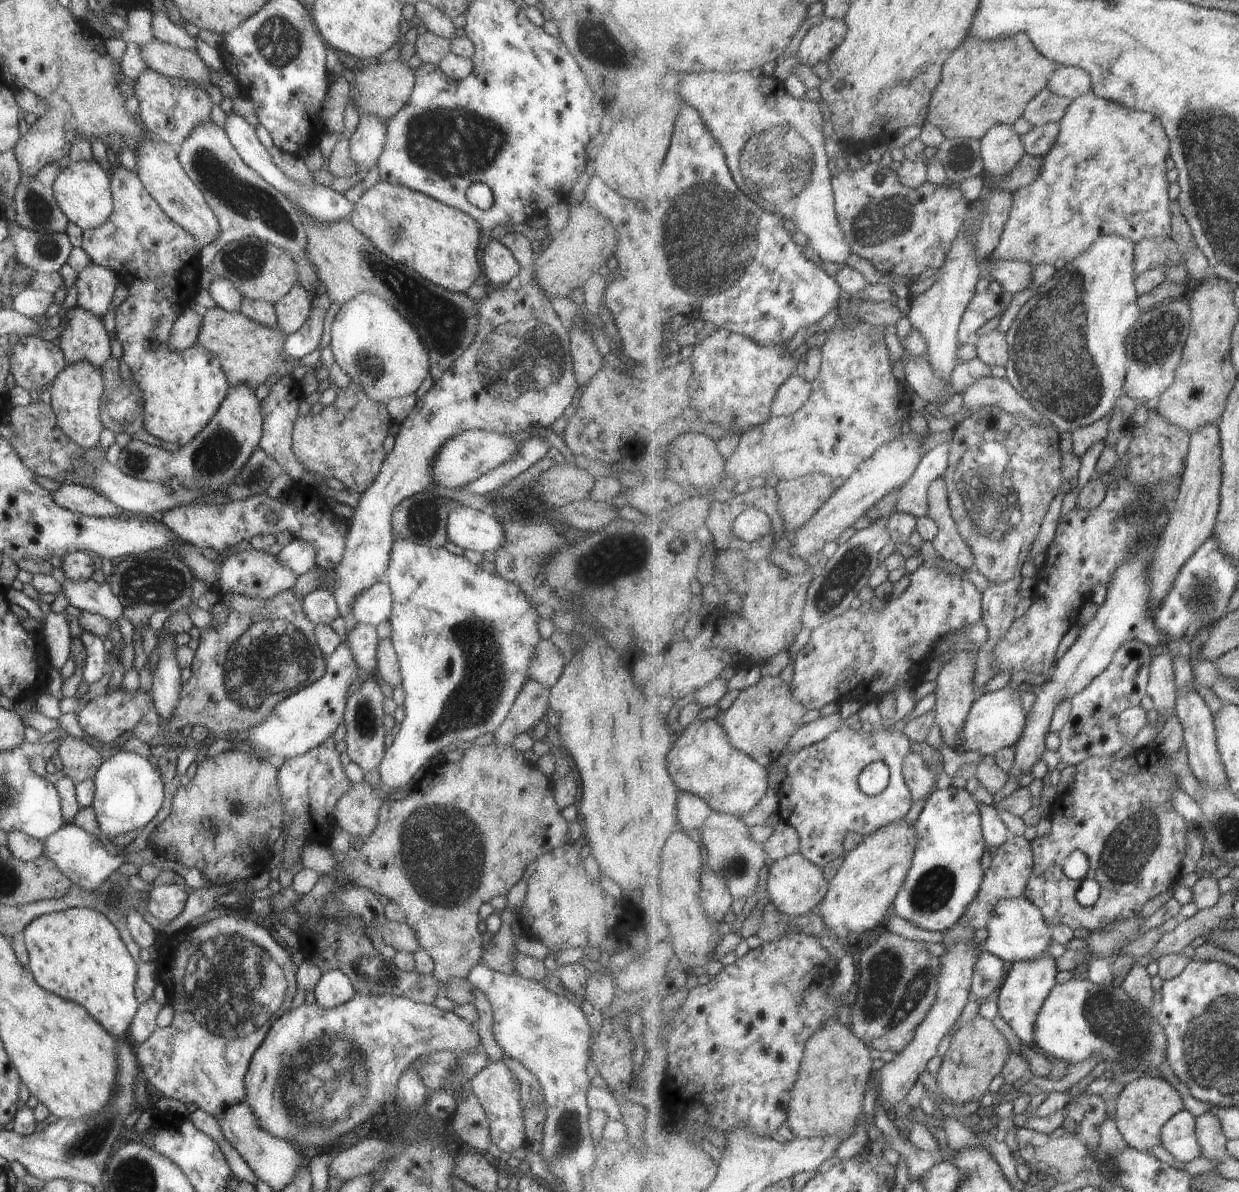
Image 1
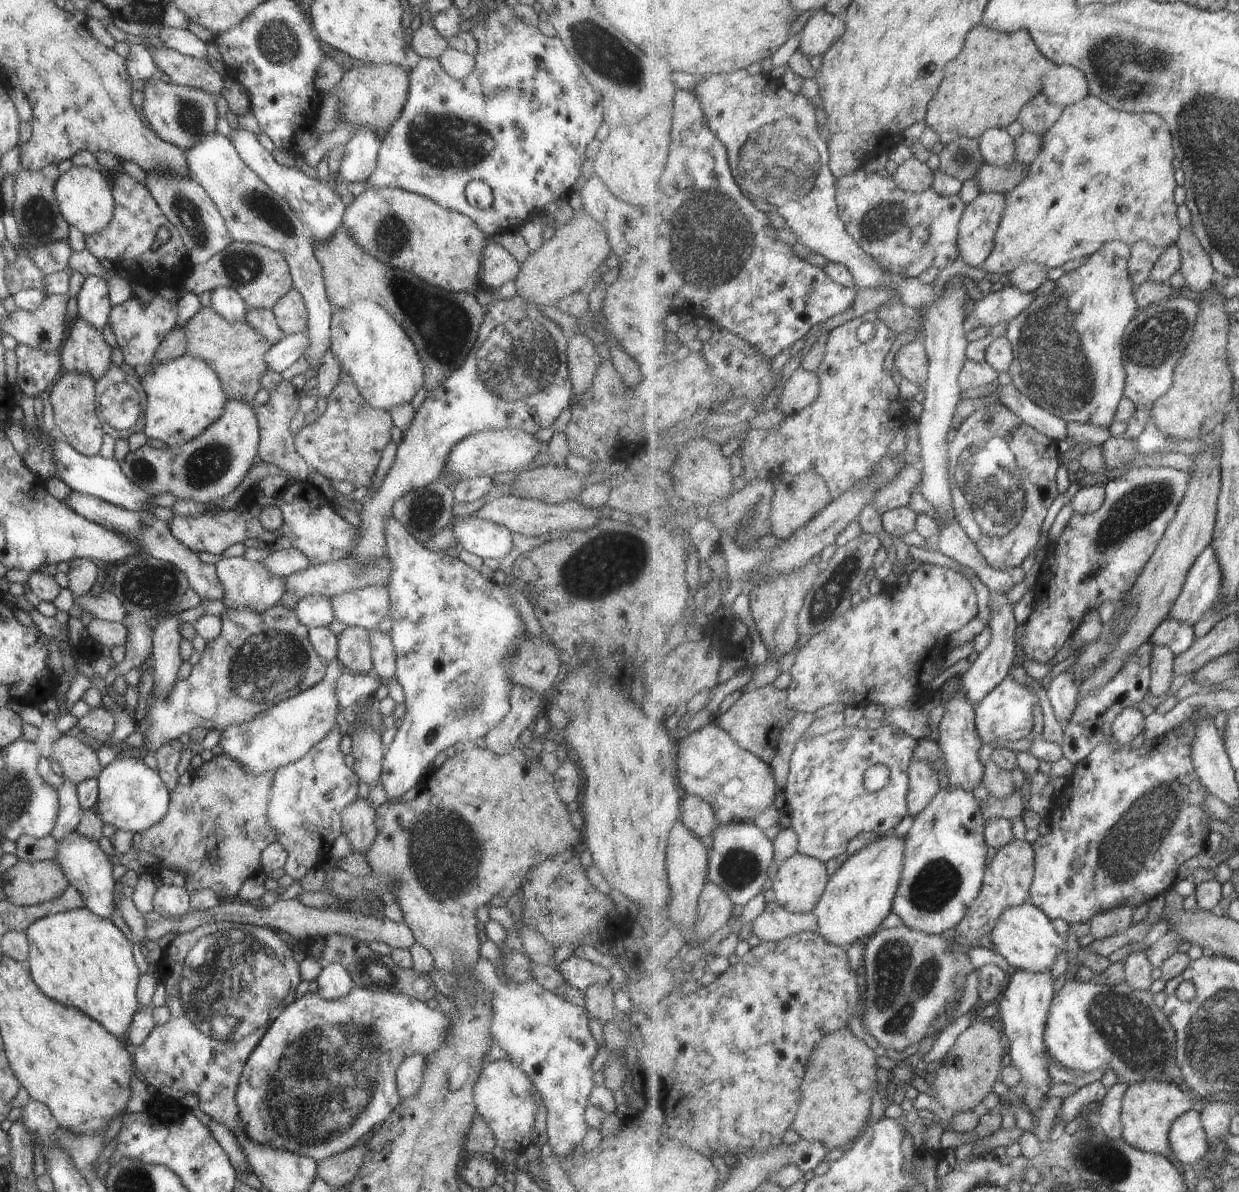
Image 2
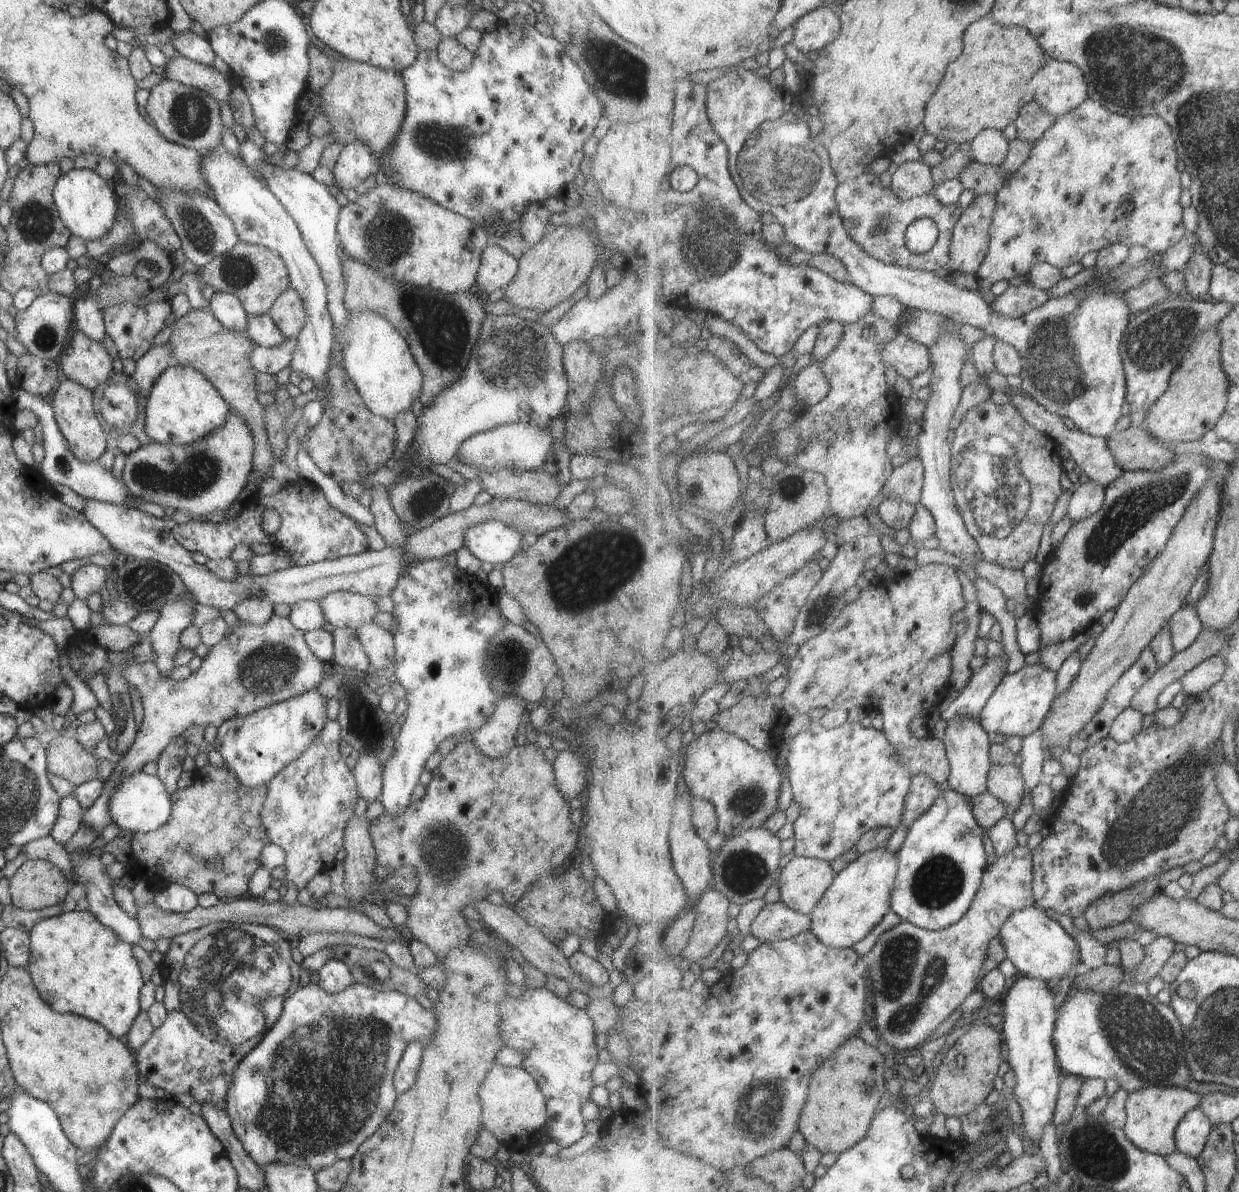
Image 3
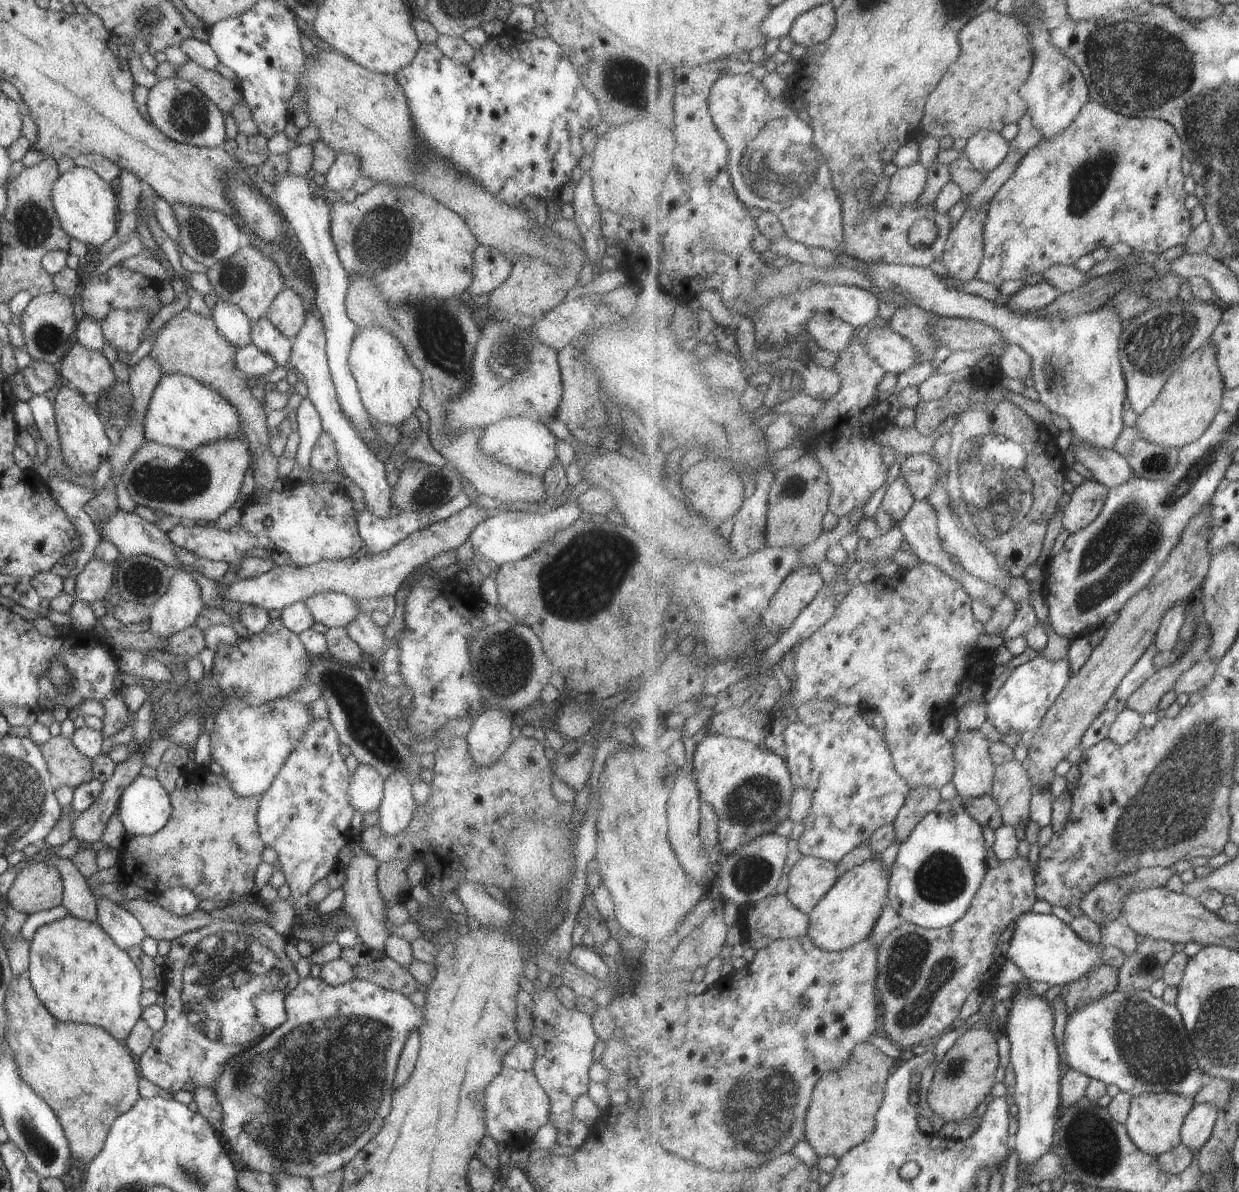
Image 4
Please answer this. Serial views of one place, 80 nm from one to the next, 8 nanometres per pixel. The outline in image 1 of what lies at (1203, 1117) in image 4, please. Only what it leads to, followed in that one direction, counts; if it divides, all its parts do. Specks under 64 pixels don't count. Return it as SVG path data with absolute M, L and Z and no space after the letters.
M1188 1111L1178 1112L1162 1130L1162 1147L1181 1163L1202 1156L1196 1135L1197 1117Z

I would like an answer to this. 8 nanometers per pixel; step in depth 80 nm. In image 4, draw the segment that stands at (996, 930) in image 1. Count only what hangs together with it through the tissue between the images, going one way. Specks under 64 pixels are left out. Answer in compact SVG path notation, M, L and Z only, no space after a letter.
M1027 912L1014 923L1007 958L1013 962L1030 982L1049 984L1063 988L1067 984L1091 976L1095 968L1102 966L1101 956L1105 945L1084 940L1071 926L1053 914Z

